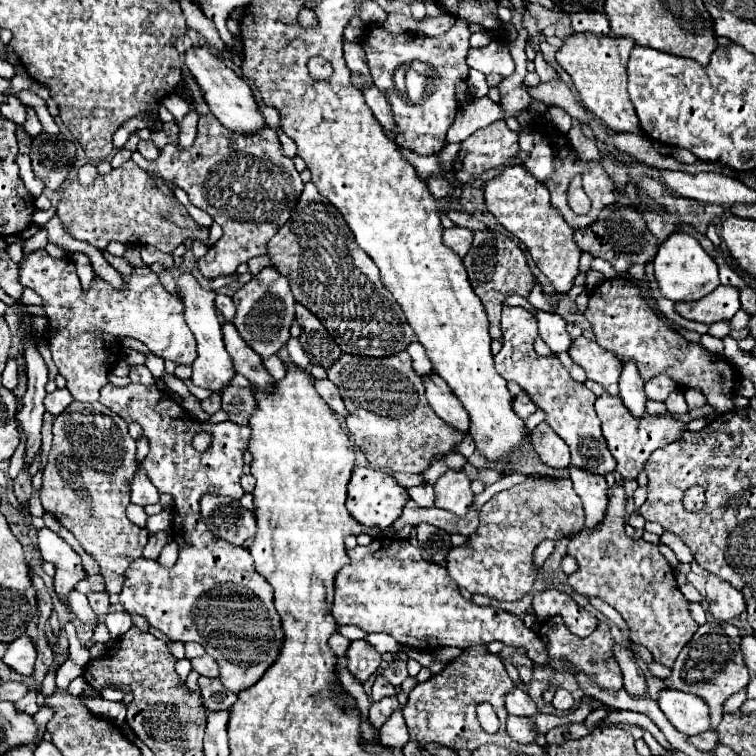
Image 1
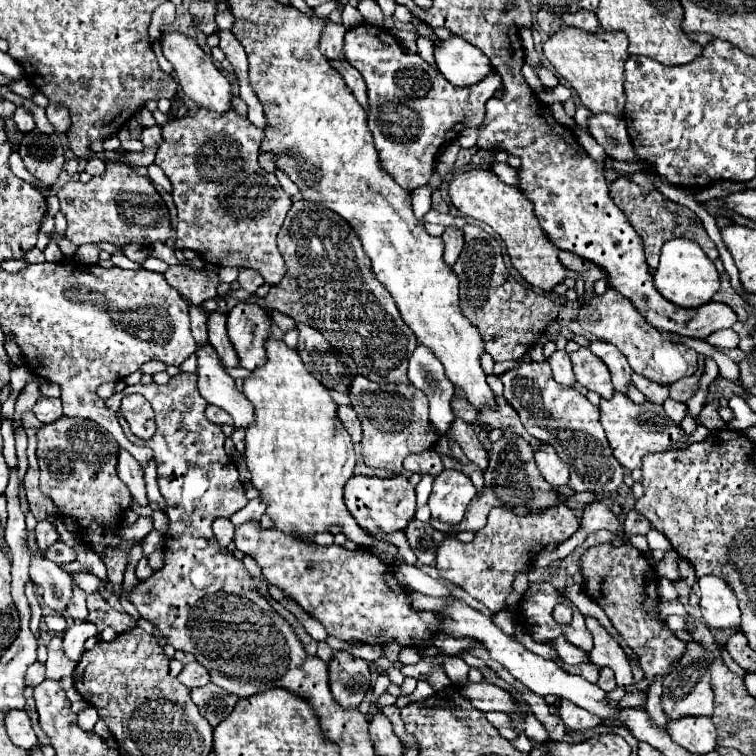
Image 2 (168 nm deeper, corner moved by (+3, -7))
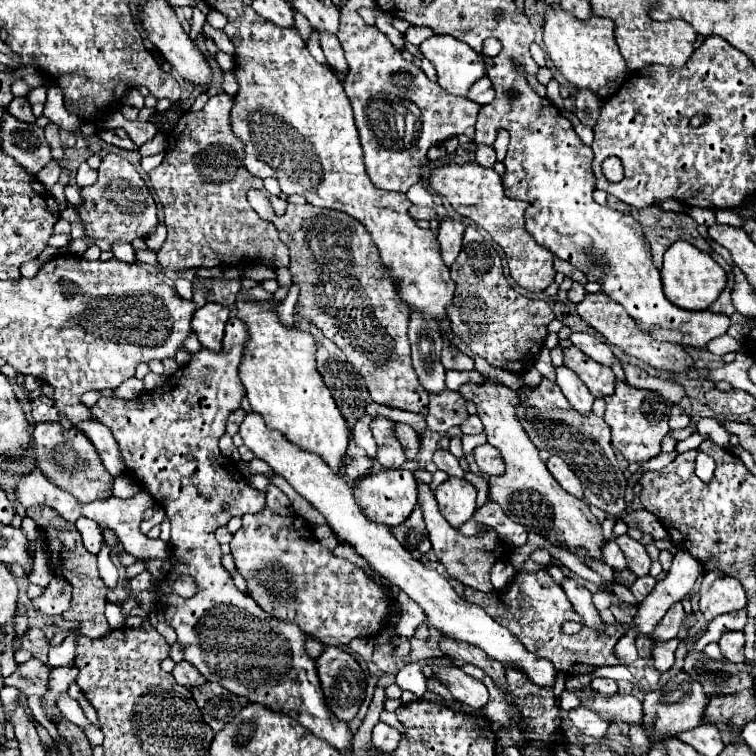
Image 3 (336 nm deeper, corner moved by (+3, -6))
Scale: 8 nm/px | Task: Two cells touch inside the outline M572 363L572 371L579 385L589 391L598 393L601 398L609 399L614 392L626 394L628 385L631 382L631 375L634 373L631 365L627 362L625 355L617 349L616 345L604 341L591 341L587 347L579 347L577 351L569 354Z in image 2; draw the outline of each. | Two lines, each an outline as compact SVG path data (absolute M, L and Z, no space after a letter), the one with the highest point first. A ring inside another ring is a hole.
M600 340L591 341L588 349L609 368L614 392L626 394L628 385L631 382L631 375L634 372L625 355L617 349L616 345Z
M579 347L577 351L569 354L572 371L579 385L589 391L598 393L601 398L609 399L614 394L614 387L610 377L609 368L593 355L587 347Z

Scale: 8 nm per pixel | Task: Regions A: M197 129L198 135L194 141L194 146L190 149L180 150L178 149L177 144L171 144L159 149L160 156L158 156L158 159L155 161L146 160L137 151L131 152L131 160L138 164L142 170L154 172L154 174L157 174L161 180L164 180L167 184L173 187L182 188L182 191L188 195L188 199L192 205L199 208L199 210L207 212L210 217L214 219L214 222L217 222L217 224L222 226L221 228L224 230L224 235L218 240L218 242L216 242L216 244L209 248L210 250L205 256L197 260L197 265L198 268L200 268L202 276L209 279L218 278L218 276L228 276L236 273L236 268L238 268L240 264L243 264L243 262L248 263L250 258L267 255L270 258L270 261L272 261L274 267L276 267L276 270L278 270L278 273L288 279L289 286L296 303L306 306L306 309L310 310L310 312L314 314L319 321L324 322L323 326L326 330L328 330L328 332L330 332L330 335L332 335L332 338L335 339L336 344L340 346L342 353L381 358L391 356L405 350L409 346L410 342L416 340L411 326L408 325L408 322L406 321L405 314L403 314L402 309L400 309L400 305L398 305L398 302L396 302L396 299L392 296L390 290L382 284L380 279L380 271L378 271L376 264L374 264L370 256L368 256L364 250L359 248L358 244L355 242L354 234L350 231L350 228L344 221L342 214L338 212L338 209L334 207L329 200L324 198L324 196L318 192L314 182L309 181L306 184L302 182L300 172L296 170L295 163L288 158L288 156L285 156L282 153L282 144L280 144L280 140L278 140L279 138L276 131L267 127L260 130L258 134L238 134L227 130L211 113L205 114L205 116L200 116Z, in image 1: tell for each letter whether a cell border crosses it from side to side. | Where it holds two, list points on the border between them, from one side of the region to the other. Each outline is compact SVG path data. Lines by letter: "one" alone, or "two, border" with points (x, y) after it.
A: two, border (305, 184), (290, 211), (289, 218), (266, 243), (267, 254)

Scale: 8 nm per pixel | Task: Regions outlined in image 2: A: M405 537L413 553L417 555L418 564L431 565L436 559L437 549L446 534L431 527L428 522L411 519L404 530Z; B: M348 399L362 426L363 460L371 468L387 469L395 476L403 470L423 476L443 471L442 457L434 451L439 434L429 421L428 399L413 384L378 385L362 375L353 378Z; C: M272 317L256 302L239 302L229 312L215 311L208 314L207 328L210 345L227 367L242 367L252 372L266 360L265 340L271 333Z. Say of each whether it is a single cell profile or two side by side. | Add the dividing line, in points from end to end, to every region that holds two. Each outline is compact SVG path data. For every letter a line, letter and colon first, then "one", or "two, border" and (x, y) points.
A: one
B: two, border (432, 448), (408, 455), (402, 463), (404, 469)
C: two, border (228, 312), (226, 331), (228, 340), (232, 344), (238, 359), (238, 366)

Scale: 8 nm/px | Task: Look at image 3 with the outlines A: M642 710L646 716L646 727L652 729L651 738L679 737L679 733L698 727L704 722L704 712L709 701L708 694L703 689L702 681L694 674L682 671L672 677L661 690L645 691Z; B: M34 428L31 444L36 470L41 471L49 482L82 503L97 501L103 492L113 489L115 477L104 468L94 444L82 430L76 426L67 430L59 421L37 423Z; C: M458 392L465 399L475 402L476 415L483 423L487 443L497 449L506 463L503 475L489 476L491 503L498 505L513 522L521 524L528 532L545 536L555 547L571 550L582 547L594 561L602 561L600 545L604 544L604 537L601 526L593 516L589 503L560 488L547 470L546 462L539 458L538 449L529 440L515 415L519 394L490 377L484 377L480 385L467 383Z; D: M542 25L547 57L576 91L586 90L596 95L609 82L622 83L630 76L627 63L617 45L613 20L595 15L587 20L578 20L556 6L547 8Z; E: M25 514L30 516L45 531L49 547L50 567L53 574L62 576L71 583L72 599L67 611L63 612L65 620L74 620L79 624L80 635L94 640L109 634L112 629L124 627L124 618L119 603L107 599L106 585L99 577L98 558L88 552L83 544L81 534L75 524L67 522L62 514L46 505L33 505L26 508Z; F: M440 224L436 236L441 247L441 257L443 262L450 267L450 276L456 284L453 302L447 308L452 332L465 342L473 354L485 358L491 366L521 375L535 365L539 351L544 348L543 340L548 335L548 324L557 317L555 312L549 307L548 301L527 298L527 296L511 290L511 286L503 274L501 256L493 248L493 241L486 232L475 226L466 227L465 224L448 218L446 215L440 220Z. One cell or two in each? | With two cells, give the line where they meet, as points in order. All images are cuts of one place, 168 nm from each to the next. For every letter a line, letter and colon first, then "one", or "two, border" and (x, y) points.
A: one
B: one
C: one
D: one
E: two, border (107, 599), (104, 602), (103, 612), (104, 618), (111, 629)
F: two, border (466, 227), (458, 254), (449, 266)

